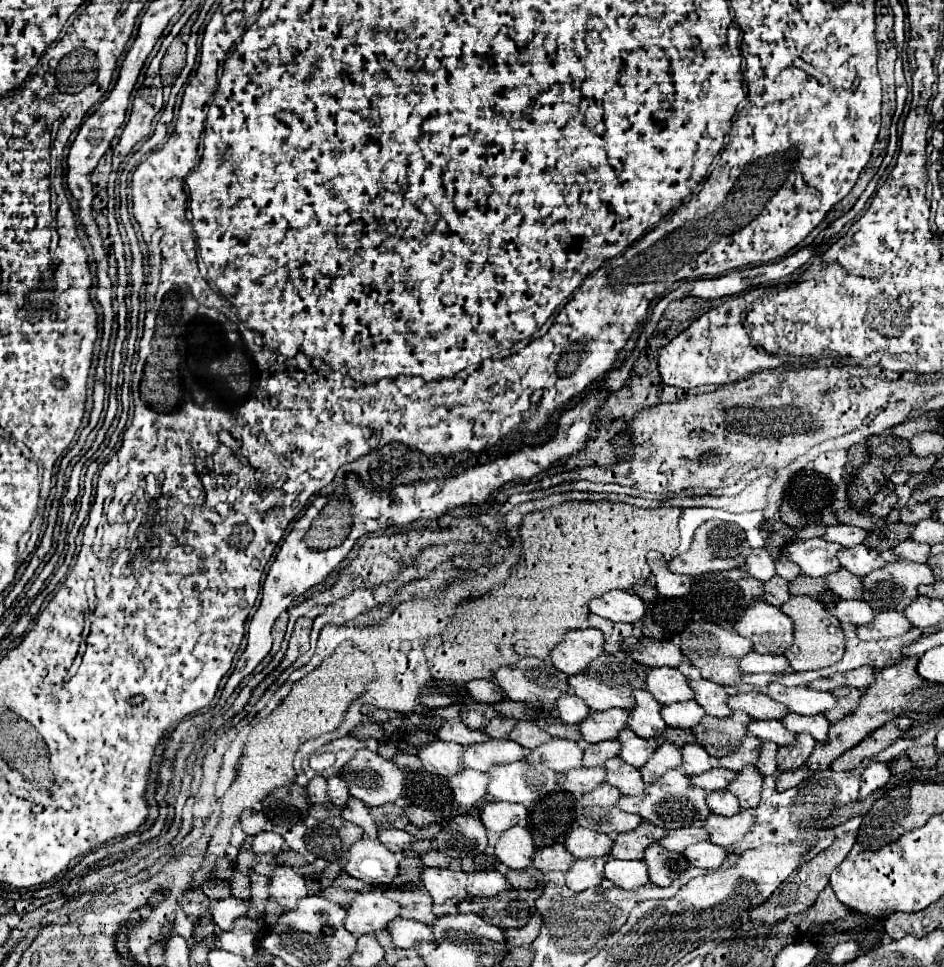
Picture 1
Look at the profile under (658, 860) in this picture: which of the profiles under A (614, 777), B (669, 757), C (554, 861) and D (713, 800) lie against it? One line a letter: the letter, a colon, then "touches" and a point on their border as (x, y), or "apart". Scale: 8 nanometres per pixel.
A: apart
B: apart
C: apart
D: apart

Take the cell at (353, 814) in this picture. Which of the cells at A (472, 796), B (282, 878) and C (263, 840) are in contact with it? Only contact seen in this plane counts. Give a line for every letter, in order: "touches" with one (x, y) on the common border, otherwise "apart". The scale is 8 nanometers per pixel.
A: apart
B: apart
C: apart

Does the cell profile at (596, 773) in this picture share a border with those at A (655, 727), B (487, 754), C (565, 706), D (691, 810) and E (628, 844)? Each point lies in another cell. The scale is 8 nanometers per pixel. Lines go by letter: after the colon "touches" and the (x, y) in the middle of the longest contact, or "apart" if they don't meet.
A: apart
B: apart
C: apart
D: apart
E: apart

